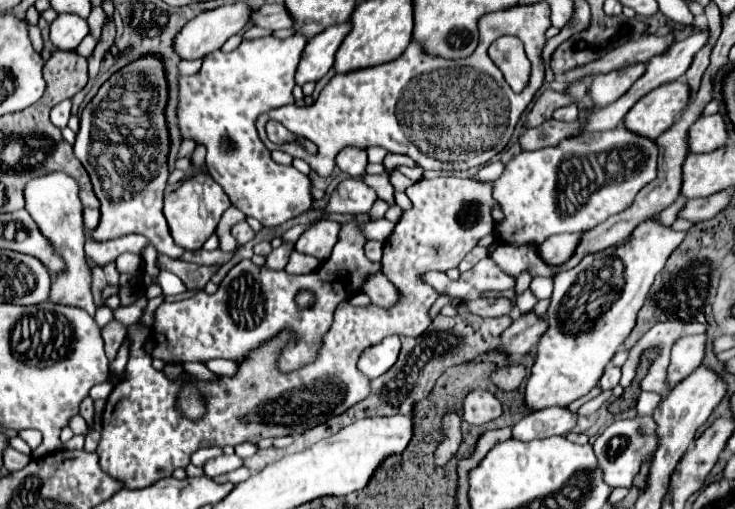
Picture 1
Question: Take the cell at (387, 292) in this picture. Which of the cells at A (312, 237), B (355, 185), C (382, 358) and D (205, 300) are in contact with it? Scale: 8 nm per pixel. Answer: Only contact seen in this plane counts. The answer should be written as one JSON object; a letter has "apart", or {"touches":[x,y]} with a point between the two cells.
{"A":"apart","B":"apart","C":"apart","D":{"touches":[366,279]}}

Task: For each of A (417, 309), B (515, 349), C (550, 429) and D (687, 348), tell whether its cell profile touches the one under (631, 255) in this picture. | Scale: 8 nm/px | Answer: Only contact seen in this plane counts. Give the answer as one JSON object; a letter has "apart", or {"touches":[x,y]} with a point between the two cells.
{"A":"apart","B":{"touches":[544,333]},"C":{"touches":[551,405]},"D":"apart"}

